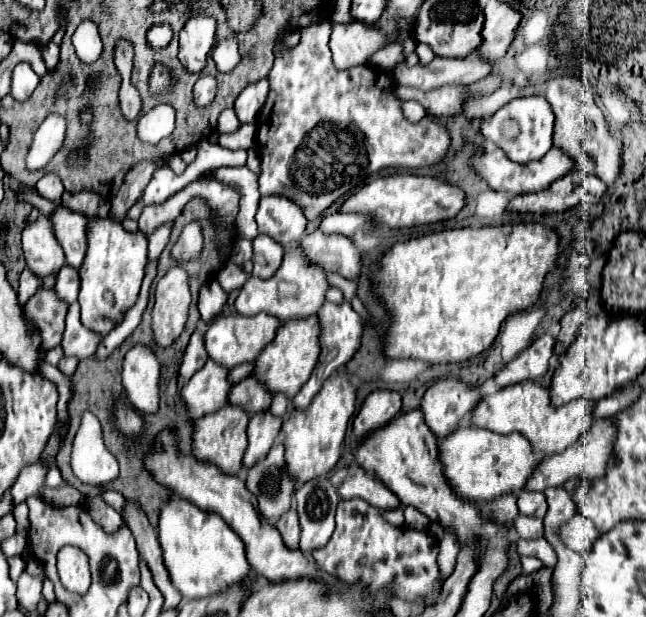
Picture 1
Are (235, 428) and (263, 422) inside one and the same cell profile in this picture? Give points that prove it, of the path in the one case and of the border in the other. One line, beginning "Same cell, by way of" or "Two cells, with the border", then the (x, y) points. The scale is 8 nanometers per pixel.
Two cells, with the border (241, 474), (241, 471), (243, 469), (243, 456), (245, 455), (245, 450), (247, 449), (248, 444), (246, 431), (250, 417)

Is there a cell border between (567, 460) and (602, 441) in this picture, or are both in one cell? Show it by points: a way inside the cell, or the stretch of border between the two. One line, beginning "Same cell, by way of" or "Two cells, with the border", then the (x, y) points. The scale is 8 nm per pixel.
Same cell, by way of (579, 453)

